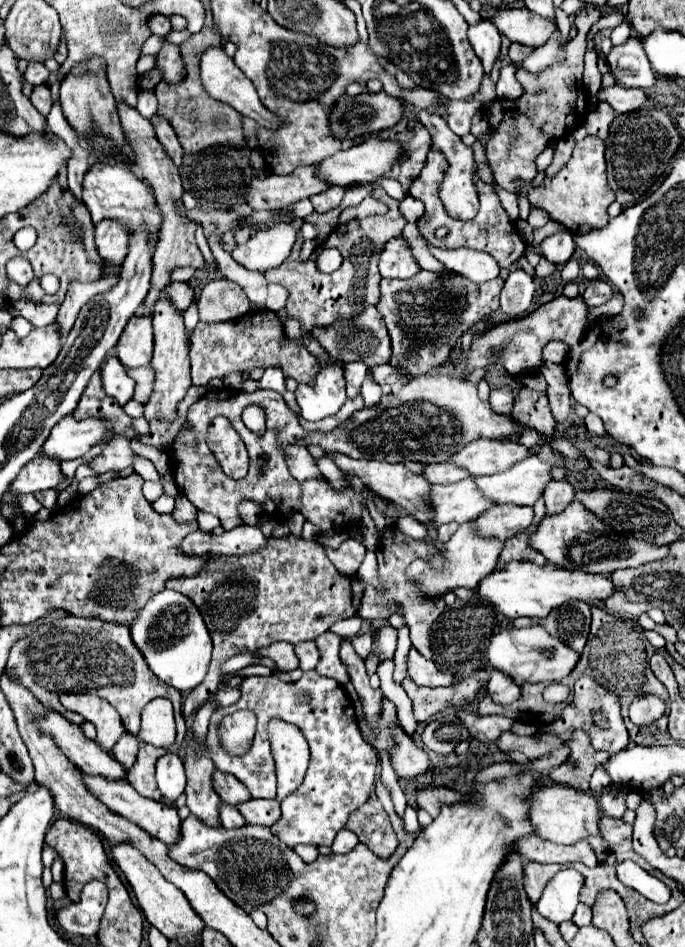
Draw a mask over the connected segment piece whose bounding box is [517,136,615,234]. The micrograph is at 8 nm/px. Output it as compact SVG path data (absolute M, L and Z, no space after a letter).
M587 136L585 140L575 144L571 160L553 178L545 178L539 186L533 186L531 182L521 182L517 194L527 196L531 208L545 210L551 220L563 224L573 234L587 234L589 230L603 228L609 220L607 206L615 202L615 194L607 184L603 154L605 154L605 142Z

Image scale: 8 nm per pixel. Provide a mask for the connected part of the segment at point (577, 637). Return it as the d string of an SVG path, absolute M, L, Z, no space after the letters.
M569 602L557 610L553 610L549 616L535 620L535 618L517 618L515 626L525 628L527 624L541 624L549 634L561 634L559 638L569 644L573 650L581 652L591 626L591 606L585 602Z

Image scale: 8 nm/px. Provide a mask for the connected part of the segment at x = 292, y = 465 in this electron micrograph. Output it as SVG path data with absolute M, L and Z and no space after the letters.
M289 446L287 448L287 466L289 466L289 472L293 474L293 478L297 478L299 482L323 476L305 446Z

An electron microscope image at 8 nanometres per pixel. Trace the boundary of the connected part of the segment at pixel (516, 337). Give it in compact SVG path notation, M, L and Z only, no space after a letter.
M559 296L551 302L547 302L545 306L537 308L535 312L531 312L525 318L499 324L499 326L491 328L489 332L485 332L483 336L473 338L469 358L465 358L463 352L457 354L459 366L461 366L461 370L475 370L475 368L485 368L489 364L499 362L513 376L533 370L533 368L539 368L541 366L541 350L547 342L561 340L567 344L569 349L581 342L581 336L587 328L587 316L589 316L589 306L585 304L583 298Z

